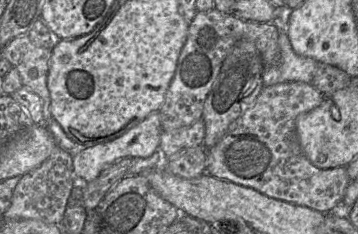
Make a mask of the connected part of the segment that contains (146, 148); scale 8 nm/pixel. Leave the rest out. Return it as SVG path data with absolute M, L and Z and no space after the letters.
M158 112L151 113L143 121L123 135L104 143L85 148L73 155L74 177L82 184L95 180L99 174L123 158L148 158L159 150L162 134L161 119Z

